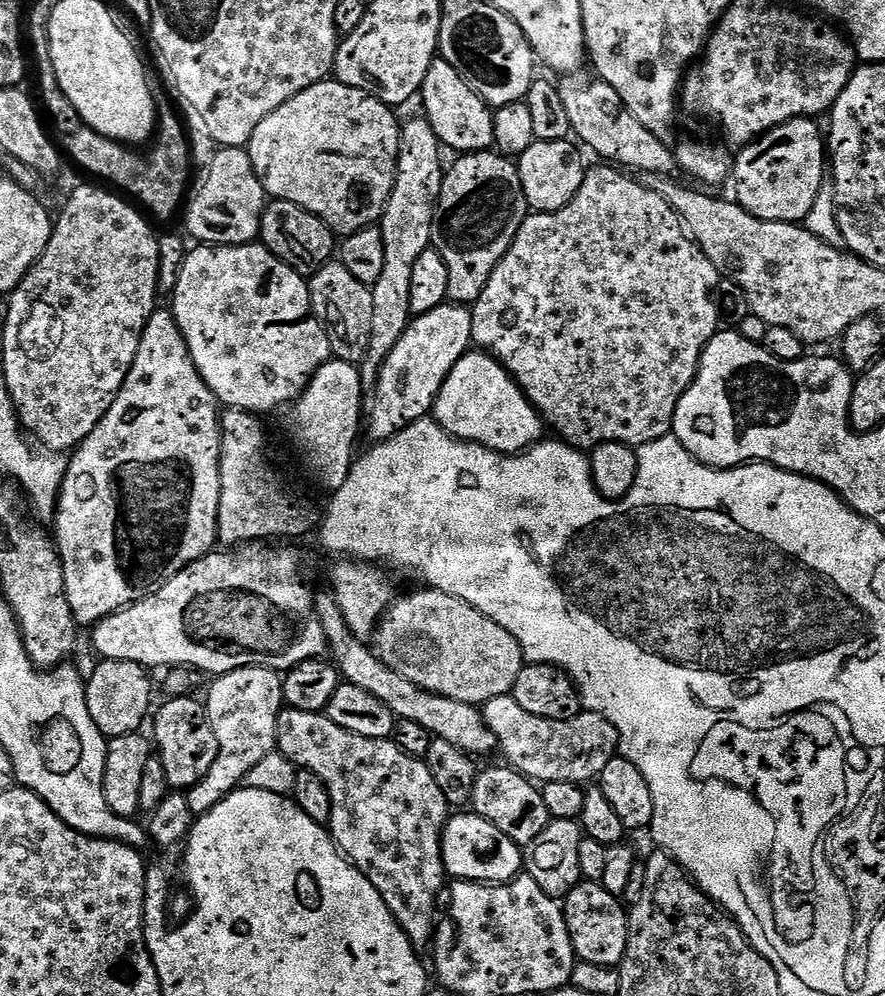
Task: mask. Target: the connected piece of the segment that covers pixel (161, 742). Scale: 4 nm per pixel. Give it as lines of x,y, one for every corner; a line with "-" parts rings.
191,695
165,699
165,704
155,709
156,736
154,748
166,770
168,787
172,790
187,790
195,786
210,770
218,754
216,730
208,717
207,707

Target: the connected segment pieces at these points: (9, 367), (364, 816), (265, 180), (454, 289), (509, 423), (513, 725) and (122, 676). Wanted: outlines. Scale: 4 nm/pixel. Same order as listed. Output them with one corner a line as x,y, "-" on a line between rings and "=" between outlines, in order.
92,182
82,183
78,186
78,190
74,190
73,193
66,196
64,209
61,210
60,217
58,215
55,217
52,225
52,237
46,250
40,255
36,265
26,274
26,278
22,278
22,282
7,297
8,317
4,320
4,376
2,376
2,382
8,388
8,396
12,399
12,407
21,429
41,449
52,454
68,454
79,448
81,442
94,430
94,426
98,426
98,422
108,413
114,398
124,388
124,379
128,377
134,366
134,358
138,354
142,334
146,330
153,312
158,308
156,283
158,282
160,251
158,250
157,233
152,233
151,226
153,227
153,225
146,219
145,213
139,207
129,203
123,195
117,194
107,187
90,183
=
285,707
278,718
276,746
282,755
290,758
290,762
296,765
297,769
305,768
314,774
318,774
318,778
322,778
326,790
330,792
330,802
332,803
330,822
326,827
332,841
339,848
340,855
348,859
351,864
355,864
359,872
366,874
370,878
370,882
374,882
374,890
378,890
378,894
382,894
382,898
386,902
388,909
394,914
398,926
402,926
402,930
412,939
413,946
418,950
427,949
434,939
432,915
436,912
436,895
443,890
444,880
446,881
444,863
442,862
442,834
450,815
450,805
446,794
442,794
442,790
438,790
438,782
434,782
434,777
425,761
419,756
406,754
391,738
387,740
362,738
362,734
354,734
342,726
334,726
334,722
330,722
330,718
324,712
307,712
306,710
294,710
290,707
=
335,78
311,84
290,98
290,102
278,106
274,114
262,118
246,145
265,193
273,200
294,202
294,206
310,210
341,237
373,227
383,216
396,181
402,124
392,112
395,111
377,96
346,86
=
495,150
469,152
450,164
432,219
431,247
442,254
442,262
446,262
451,303
465,306
476,303
490,274
516,241
518,230
529,214
517,165
509,157
=
479,350
469,351
456,363
454,370
450,370
442,390
436,395
431,415
436,423
442,426
442,430
455,436
457,440
468,440
471,444
481,444
483,448
505,454
528,451
532,445
541,443
545,435
543,432
546,432
546,425
541,420
540,413
528,401
528,397
518,387
516,381
508,375
508,371
500,365
500,361
=
512,695
490,698
490,702
482,705
484,721
490,726
490,734
494,734
499,755
504,755
507,767
528,777
533,782
574,782
581,786
595,781
606,770
606,762
610,762
618,754
620,739
618,730
601,716
599,712
581,710
577,716
569,720
551,720
550,718
538,718
534,714
522,710
518,702
514,702
=
100,660
97,665
92,677
87,677
84,689
86,706
90,710
90,718
94,718
94,726
98,726
105,738
140,732
144,719
147,716
149,719
154,708
149,669
138,662
125,660

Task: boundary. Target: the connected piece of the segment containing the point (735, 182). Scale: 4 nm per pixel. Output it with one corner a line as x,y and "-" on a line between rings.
815,119
791,120
771,128
735,153
726,181
731,199
746,214
766,222
800,224
826,184
826,136

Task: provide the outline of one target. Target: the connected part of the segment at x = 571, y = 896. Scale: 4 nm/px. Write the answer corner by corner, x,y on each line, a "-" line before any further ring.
581,879
580,884
574,886
574,890
570,890
567,896
563,897
564,917
566,926
570,930
570,942
576,951
577,961
594,962
594,966
606,966
607,968
616,968
624,961
628,941
629,909
623,908
620,903
622,903
621,897
610,894
610,890
606,890
603,884
595,880

